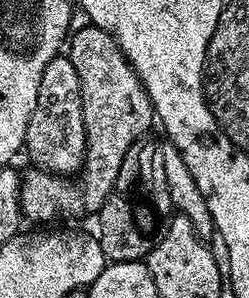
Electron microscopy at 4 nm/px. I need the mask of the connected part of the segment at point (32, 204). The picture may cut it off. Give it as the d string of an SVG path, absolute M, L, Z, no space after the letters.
M92 25L72 32L67 43L67 54L71 65L75 65L75 73L79 73L85 126L85 162L74 179L40 169L29 169L29 172L21 175L22 216L26 220L42 219L45 225L52 224L49 223L52 219L96 216L99 208L114 194L119 165L123 165L127 149L131 149L137 140L146 138L148 131L145 130L155 123L153 106L145 87L111 33Z

